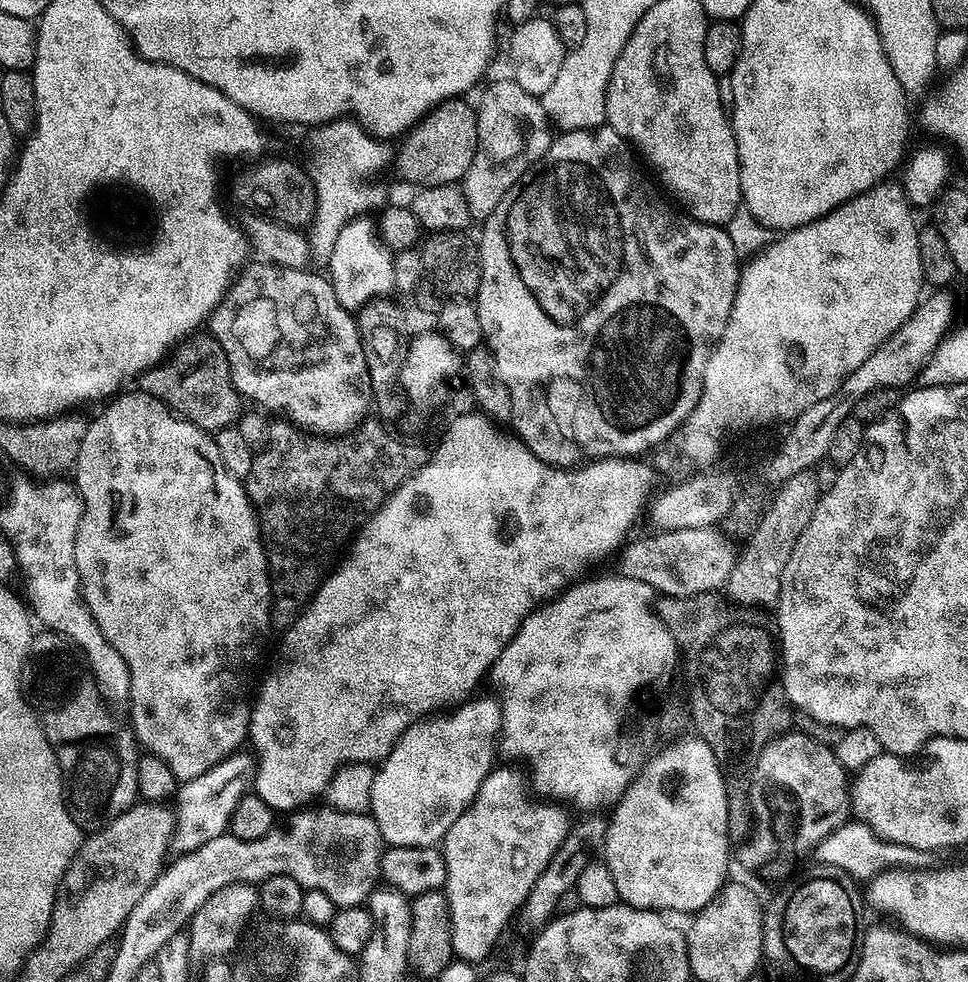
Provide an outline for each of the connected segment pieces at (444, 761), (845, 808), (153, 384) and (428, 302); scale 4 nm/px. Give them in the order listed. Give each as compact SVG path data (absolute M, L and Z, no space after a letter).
M495 695L479 696L468 698L456 704L451 710L445 711L443 714L429 714L421 719L415 720L398 738L398 742L394 746L392 753L376 768L374 786L370 786L370 815L374 823L378 826L380 839L385 845L393 848L397 848L398 846L439 845L444 839L446 830L450 830L450 826L454 826L454 822L468 809L470 802L478 794L482 782L488 777L488 773L492 771L494 765L497 763L496 752L498 753L498 741L501 737L499 699Z
M789 730L783 736L779 736L777 740L771 740L764 749L760 751L760 757L756 759L754 765L756 777L752 780L752 788L750 784L750 803L752 805L752 814L754 817L754 827L750 839L739 845L740 864L744 868L780 868L783 864L788 864L791 860L802 855L803 852L811 853L818 842L822 838L826 838L834 830L838 830L838 826L846 823L850 816L850 776L846 769L840 765L835 751L827 744L819 744L814 738L807 736L805 732L799 730Z
M211 334L200 335L193 335L175 349L176 360L169 359L153 368L143 381L145 384L142 384L142 388L150 395L157 396L180 419L190 421L204 432L215 434L223 428L233 427L240 419L242 397L234 386L220 342Z
M433 232L419 245L422 278L418 278L414 299L422 311L439 314L450 302L475 297L480 285L480 249L466 237L464 232Z

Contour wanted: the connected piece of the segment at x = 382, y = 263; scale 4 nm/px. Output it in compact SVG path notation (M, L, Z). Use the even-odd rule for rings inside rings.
M363 214L342 226L342 234L338 234L338 242L334 242L334 250L326 261L326 272L334 286L334 294L338 294L338 302L342 302L342 306L349 310L359 310L369 301L393 291L393 253L381 239L377 221L367 219L370 218ZM368 268L376 269L371 272Z

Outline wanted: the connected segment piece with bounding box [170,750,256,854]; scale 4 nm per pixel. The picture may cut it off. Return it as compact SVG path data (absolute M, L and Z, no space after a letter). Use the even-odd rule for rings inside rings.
M237 750L222 762L218 762L218 766L206 770L206 774L198 774L198 778L183 781L174 797L176 826L172 835L171 851L176 854L189 852L225 835L228 832L230 814L234 814L234 806L238 806L238 802L249 795L255 778L255 755L248 750Z

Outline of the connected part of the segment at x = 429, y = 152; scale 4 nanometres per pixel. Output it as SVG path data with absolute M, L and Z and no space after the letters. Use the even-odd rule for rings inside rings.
M464 98L443 100L407 130L403 137L404 145L398 148L394 156L394 168L400 171L402 179L409 180L420 188L463 181L478 150L476 108L468 105L466 101Z

